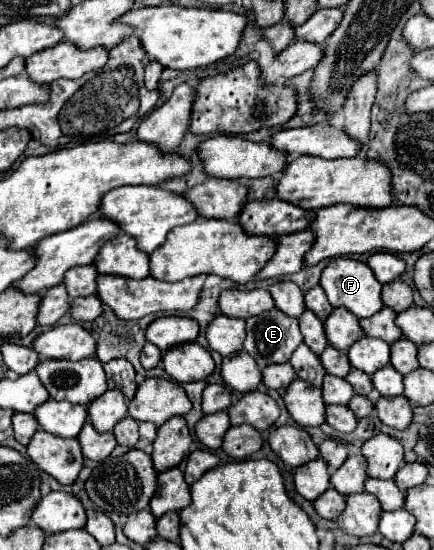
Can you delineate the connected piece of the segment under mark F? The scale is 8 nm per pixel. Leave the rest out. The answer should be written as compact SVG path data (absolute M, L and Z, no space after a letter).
M346 257L332 259L326 265L326 269L322 271L320 285L332 307L346 307L356 317L372 317L374 313L378 313L384 307L384 301L380 297L382 285L374 277L372 269L362 261L354 261L354 259L346 259Z

